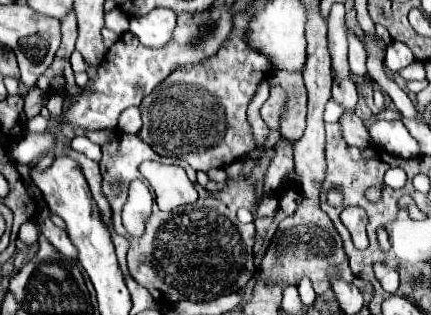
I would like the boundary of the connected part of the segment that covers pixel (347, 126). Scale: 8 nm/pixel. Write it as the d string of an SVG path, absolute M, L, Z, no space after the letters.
M343 113L339 123L341 123L343 139L345 139L349 145L367 147L367 145L371 143L371 137L369 137L367 129L363 127L363 121L361 121L355 113Z

